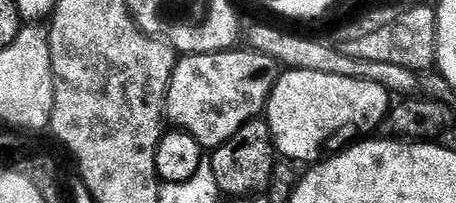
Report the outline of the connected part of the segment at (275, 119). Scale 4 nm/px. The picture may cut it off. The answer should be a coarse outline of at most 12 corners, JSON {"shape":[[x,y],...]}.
{"shape":[[277,77],[266,121],[281,159],[319,164],[379,131],[382,84]]}

